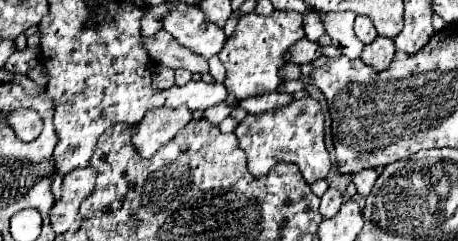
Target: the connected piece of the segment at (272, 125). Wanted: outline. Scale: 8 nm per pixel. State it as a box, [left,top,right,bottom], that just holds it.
[235,98,331,184]

